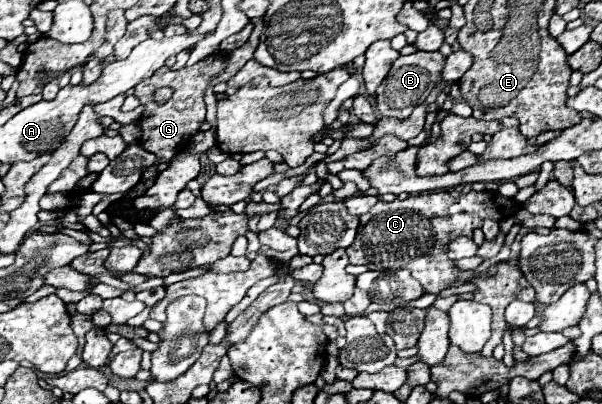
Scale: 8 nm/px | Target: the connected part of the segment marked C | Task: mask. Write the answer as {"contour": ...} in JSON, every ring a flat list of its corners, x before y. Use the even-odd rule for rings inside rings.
{"contour":[[429,192,419,196,409,196,405,200,393,200,393,202,377,202,367,214,359,216,361,228,357,230,357,240,347,248,347,256,351,264,363,264,369,270,401,270,407,268,413,272,413,278,421,282,425,292,439,294,441,290,449,288,457,276,463,272,457,268,457,264,447,256,449,244,459,236,473,236,473,230,481,226,485,218,503,220,507,212,515,212,515,204,509,198,503,198,499,192,469,192,461,196,453,196,449,192]]}

